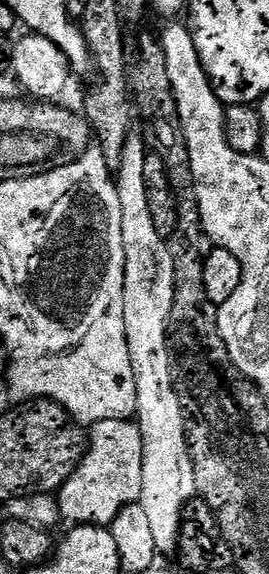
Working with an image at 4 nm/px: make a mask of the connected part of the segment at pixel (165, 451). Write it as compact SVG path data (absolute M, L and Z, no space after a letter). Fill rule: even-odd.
M131 134L117 160L116 183L120 207L123 208L123 244L125 245L125 280L127 309L125 323L129 351L137 377L137 412L135 421L145 440L143 492L139 505L145 509L162 555L178 549L185 505L198 497L197 473L189 451L189 431L185 429L185 409L177 395L173 351L169 345L169 318L177 296L175 260L171 260L167 238L156 228L147 186L147 152L145 139Z

